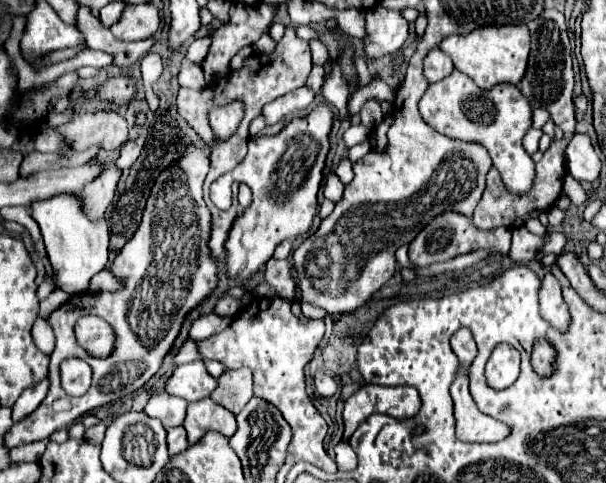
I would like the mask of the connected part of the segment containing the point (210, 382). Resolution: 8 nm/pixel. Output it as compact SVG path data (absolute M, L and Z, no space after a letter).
M201 360L177 366L173 376L167 380L167 392L187 402L203 400L211 396L215 388L217 388L217 380L205 370Z

